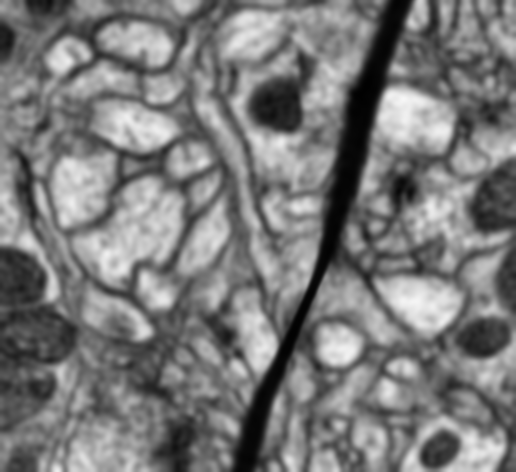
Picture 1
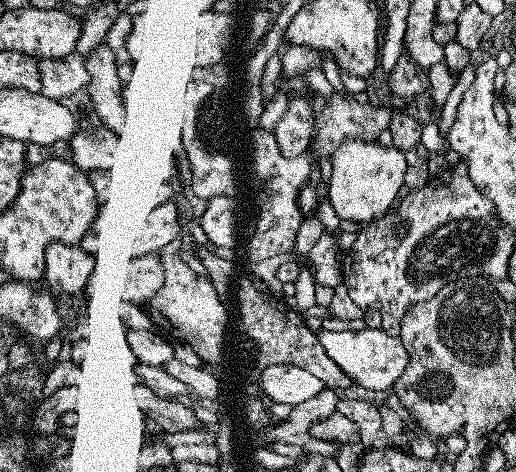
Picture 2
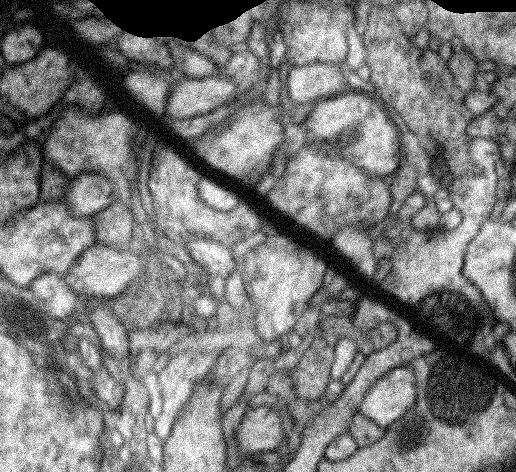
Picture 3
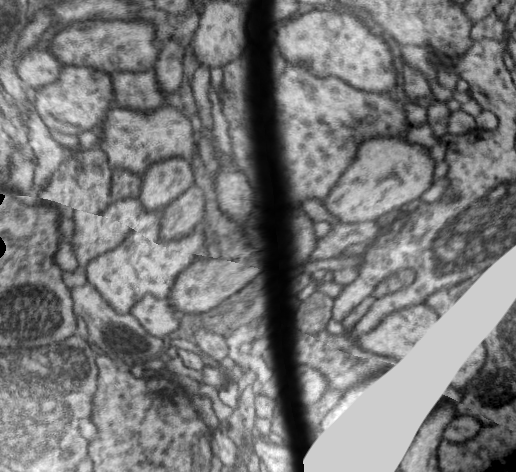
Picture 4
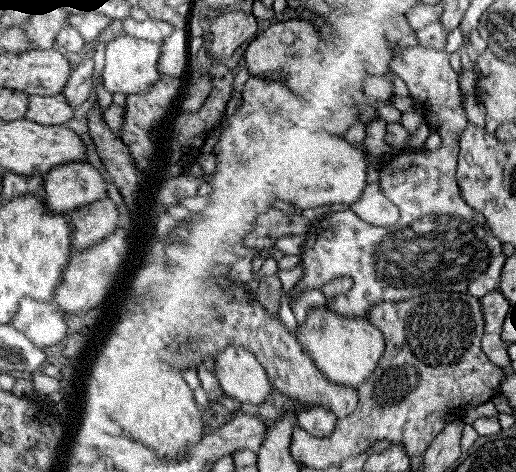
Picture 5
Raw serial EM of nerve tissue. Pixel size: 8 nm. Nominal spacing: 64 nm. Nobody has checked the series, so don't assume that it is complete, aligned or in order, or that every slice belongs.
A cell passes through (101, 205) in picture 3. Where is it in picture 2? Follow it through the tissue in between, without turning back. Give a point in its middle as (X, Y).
(100, 150)

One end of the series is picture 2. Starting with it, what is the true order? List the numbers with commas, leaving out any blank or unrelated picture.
2, 1, 5, 4, 3

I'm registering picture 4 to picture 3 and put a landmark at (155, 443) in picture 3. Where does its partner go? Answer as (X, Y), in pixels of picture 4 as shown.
(266, 404)

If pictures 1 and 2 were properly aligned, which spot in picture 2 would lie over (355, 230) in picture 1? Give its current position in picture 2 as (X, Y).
(307, 299)

